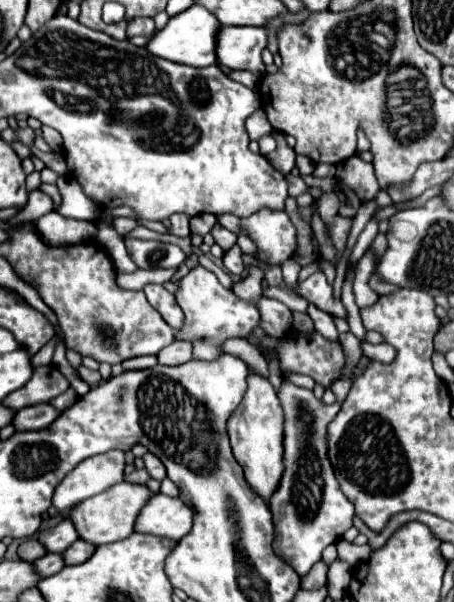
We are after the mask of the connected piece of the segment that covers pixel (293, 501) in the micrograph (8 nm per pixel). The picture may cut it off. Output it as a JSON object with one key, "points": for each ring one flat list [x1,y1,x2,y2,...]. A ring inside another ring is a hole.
{"points":[[283,380,277,392,285,422,283,422,283,476,269,498,269,508,273,514,275,554,289,562,293,570,303,578,311,566,321,558,325,546,341,540,341,536,351,528,355,508,345,498,339,482,333,474,327,448,327,426,339,412,333,404,317,400,313,390,299,388,289,380]]}

